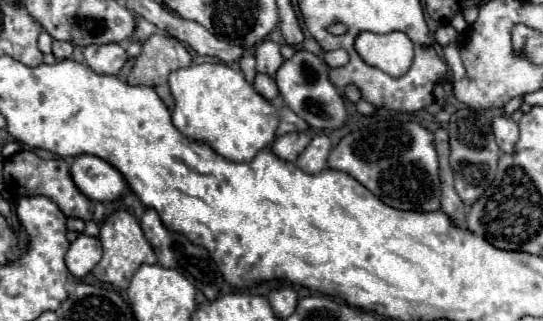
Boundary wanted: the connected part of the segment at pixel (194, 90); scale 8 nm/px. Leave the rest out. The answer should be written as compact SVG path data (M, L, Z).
M200 63L172 71L168 83L176 101L172 111L174 125L190 139L208 143L224 159L248 163L276 139L276 107L254 91L240 69L224 63Z

